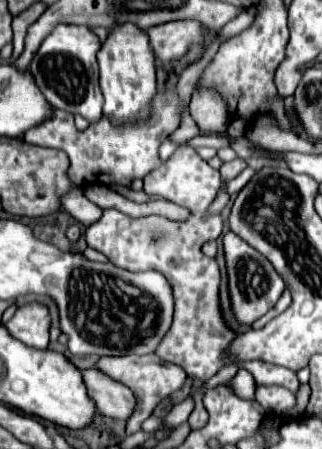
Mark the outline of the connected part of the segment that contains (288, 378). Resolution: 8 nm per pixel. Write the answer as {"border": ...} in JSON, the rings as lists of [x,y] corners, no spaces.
{"border":[[[242,362],[238,366],[244,366],[246,370],[250,370],[258,384],[282,384],[290,392],[296,392],[300,386],[296,372],[282,366],[274,366],[266,362]]]}

